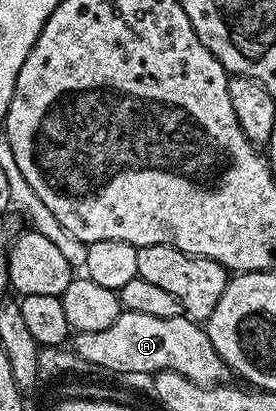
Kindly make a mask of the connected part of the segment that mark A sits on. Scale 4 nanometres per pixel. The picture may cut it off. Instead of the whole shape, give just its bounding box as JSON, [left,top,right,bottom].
[70,311,234,388]

